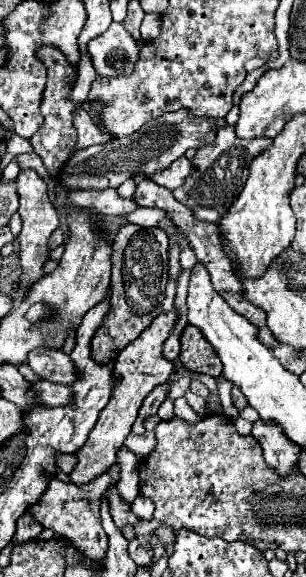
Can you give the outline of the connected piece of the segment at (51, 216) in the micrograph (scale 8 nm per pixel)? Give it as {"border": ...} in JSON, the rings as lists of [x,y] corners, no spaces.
{"border":[[[22,170],[16,178],[18,182],[18,196],[20,196],[20,208],[18,214],[22,216],[22,230],[18,234],[18,260],[22,266],[22,276],[20,276],[20,286],[24,286],[26,290],[44,276],[44,264],[50,258],[50,250],[48,250],[48,238],[52,236],[52,232],[58,228],[58,214],[56,208],[50,204],[48,200],[48,190],[44,180],[34,172],[34,170]]]}

